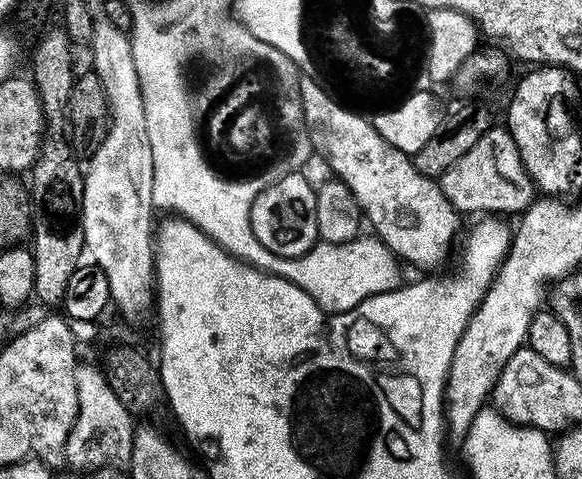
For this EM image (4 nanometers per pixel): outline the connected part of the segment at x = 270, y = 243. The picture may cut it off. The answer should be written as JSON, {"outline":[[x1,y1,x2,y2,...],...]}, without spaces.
{"outline":[[294,174,281,178,275,185,259,192,251,207,251,225,257,242,278,256,304,256,319,240,317,230,317,198,313,184]]}

